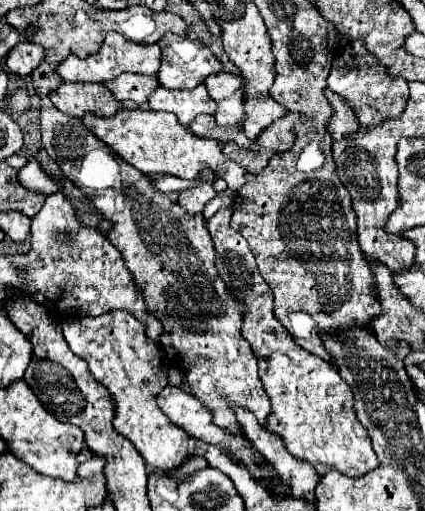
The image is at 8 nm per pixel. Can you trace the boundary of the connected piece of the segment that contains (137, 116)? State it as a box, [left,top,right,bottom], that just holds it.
[82,110,246,190]

